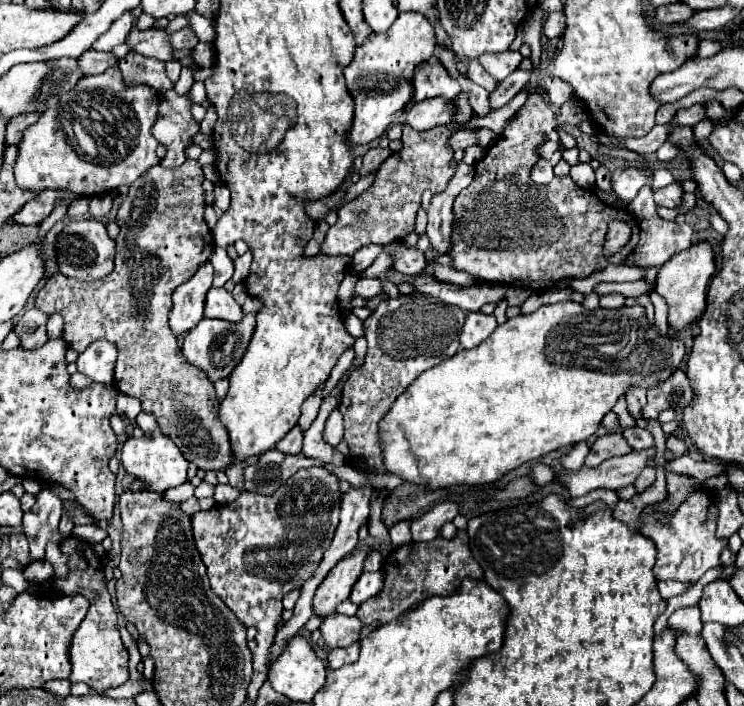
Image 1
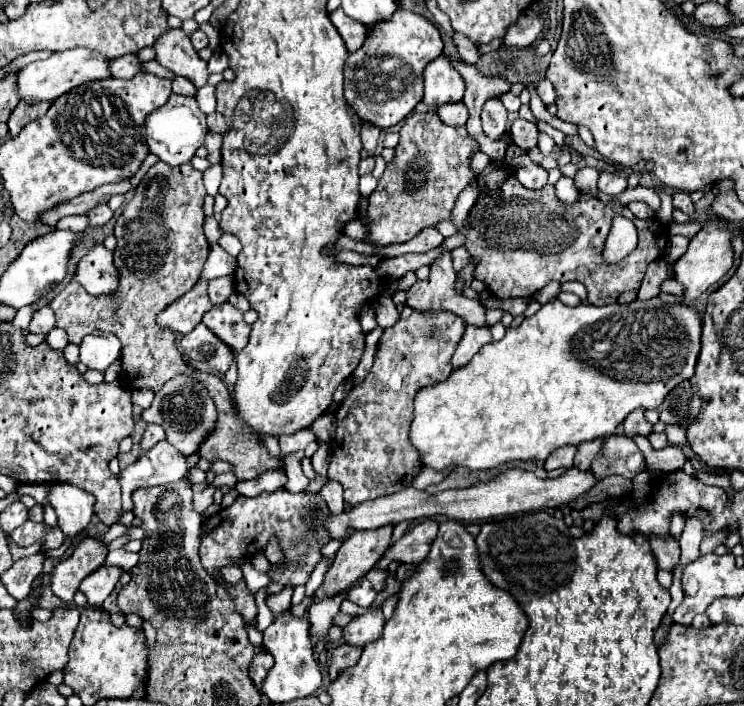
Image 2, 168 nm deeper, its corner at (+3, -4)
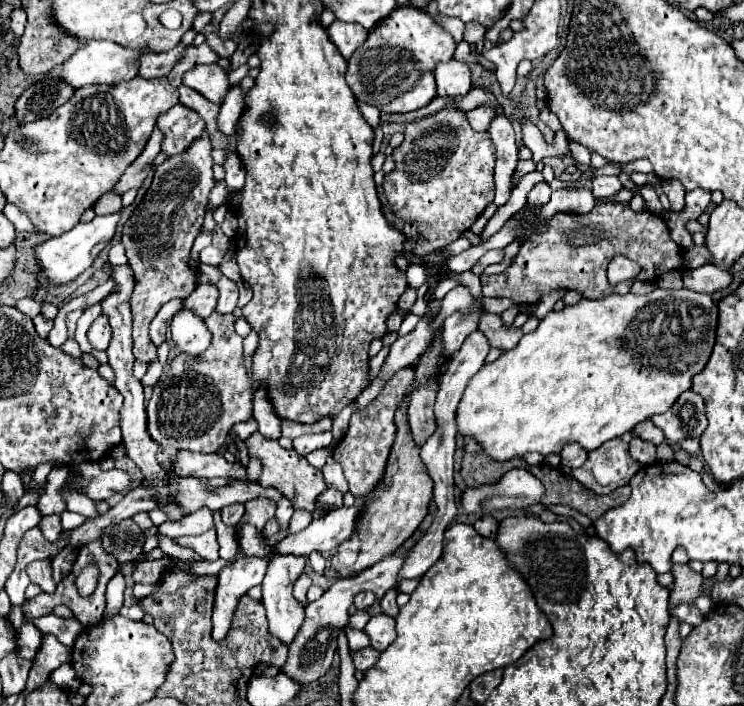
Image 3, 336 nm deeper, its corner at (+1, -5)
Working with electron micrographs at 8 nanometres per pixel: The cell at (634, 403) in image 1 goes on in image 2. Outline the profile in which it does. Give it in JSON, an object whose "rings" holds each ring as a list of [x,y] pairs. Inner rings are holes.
{"rings":[[[638,408],[634,410],[626,420],[624,420],[624,432],[628,438],[634,438],[634,436],[650,436],[652,434],[652,424],[646,422],[644,418],[644,408]]]}

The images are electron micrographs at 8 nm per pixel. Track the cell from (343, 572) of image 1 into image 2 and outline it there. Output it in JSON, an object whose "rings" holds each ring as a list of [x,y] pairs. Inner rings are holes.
{"rings":[[[382,526],[372,532],[354,532],[352,536],[348,536],[342,542],[342,546],[338,548],[338,552],[336,552],[326,576],[324,576],[324,584],[322,584],[324,596],[334,596],[336,592],[342,592],[342,590],[350,588],[352,584],[356,584],[360,578],[364,578],[368,574],[368,570],[372,570],[372,566],[376,566],[376,562],[390,548],[392,530],[394,530],[394,526]]]}

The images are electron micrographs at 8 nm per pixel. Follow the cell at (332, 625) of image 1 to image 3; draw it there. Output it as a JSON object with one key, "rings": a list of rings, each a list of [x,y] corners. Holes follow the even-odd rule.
{"rings":[[[386,613],[372,615],[362,631],[370,637],[370,645],[374,649],[378,649],[378,651],[384,651],[396,639],[394,619],[390,615],[386,615]]]}

